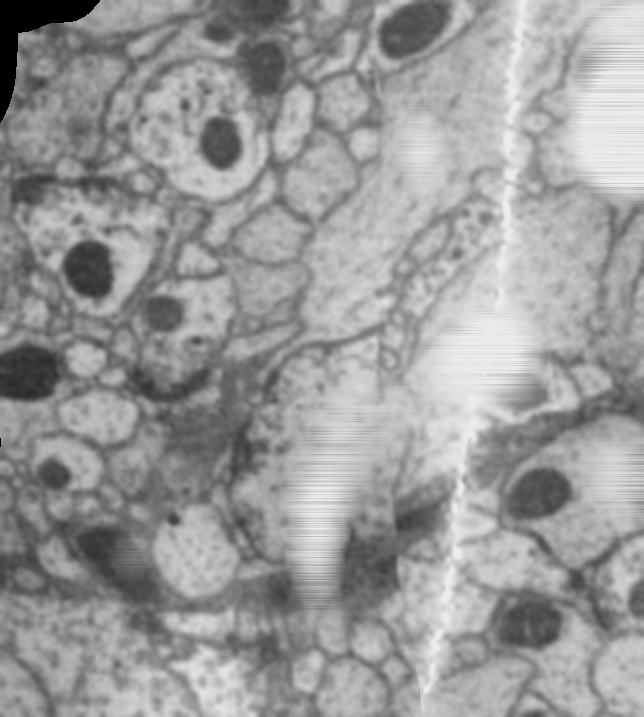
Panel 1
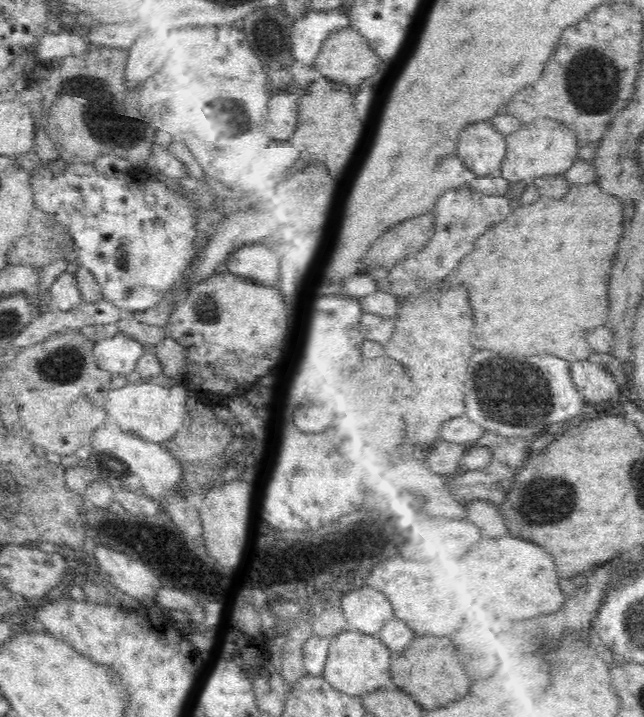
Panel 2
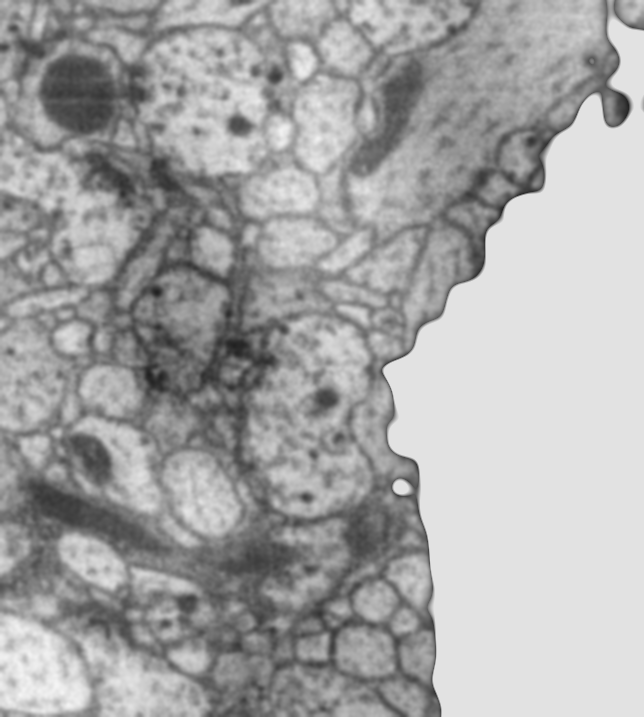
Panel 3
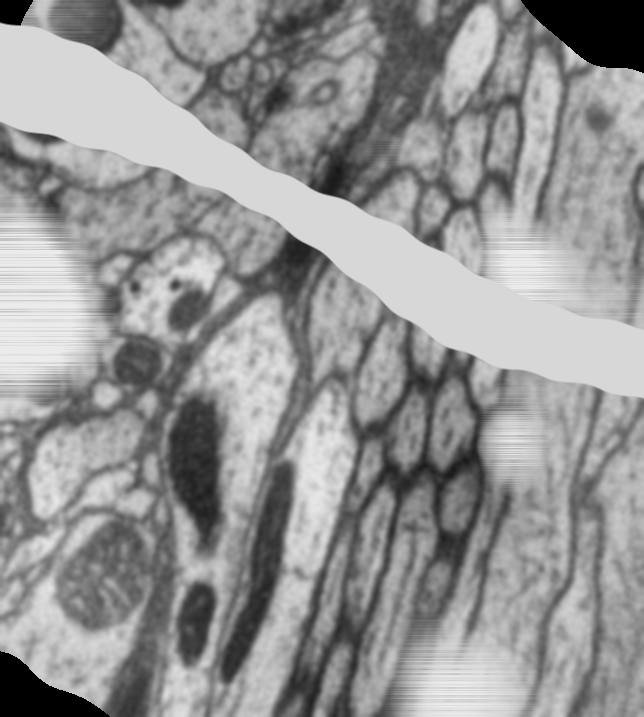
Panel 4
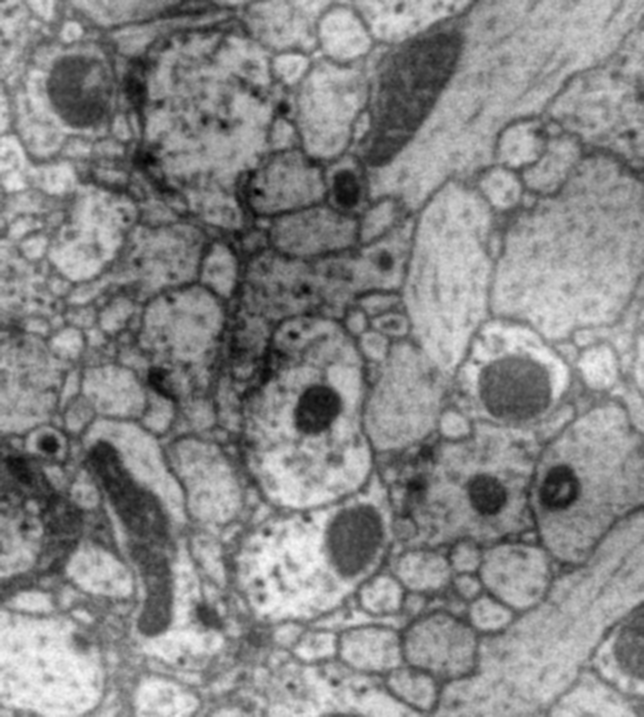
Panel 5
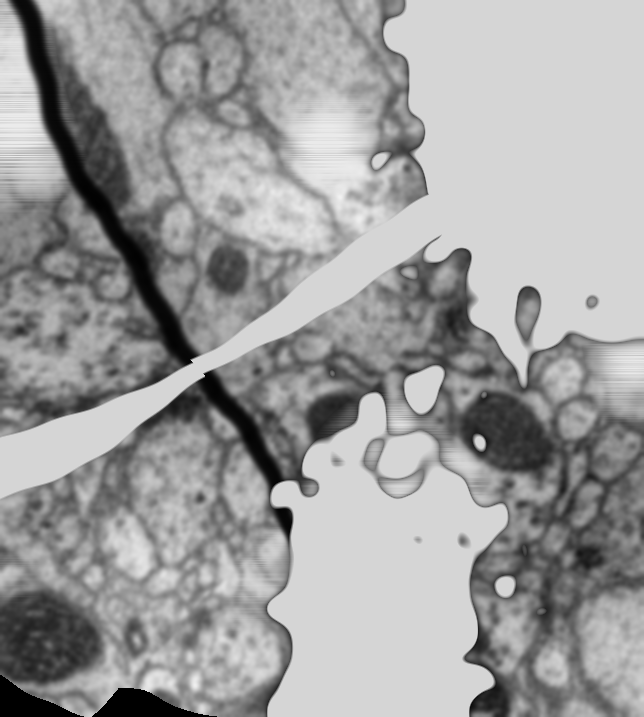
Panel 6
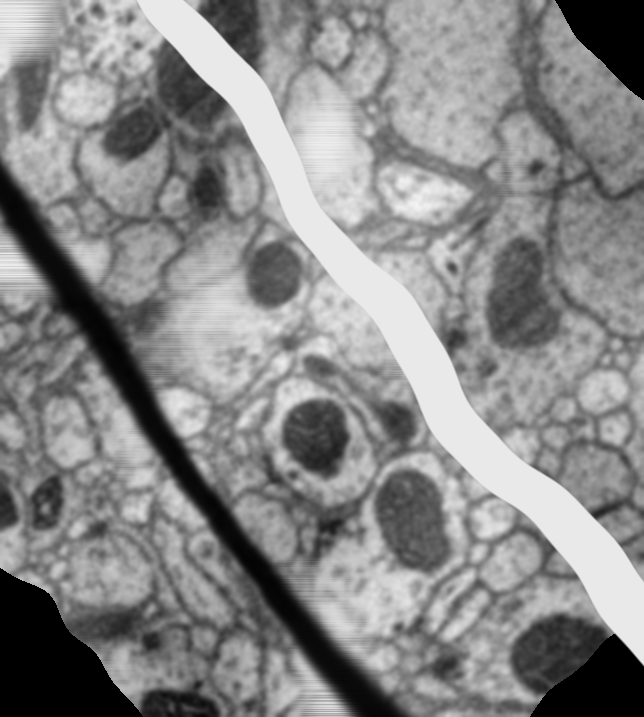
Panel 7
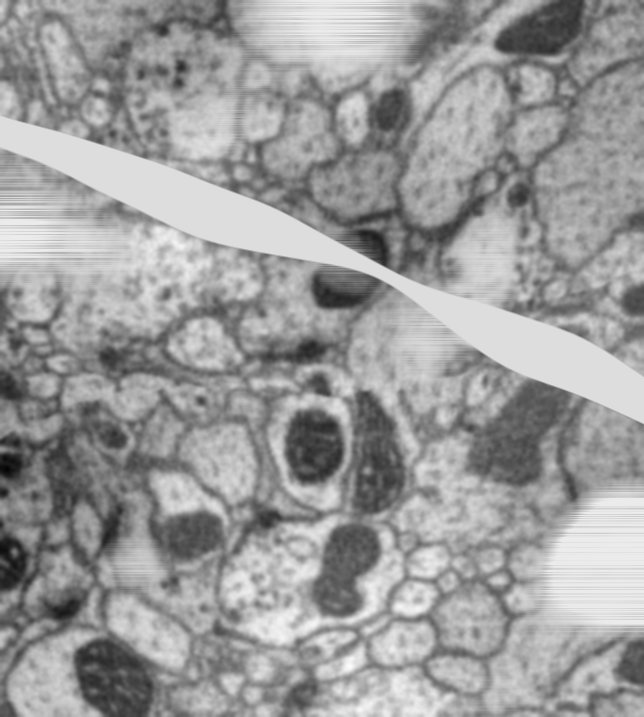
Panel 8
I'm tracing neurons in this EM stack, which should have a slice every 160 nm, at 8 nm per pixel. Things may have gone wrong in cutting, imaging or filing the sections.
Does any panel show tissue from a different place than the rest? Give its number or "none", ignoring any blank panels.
4

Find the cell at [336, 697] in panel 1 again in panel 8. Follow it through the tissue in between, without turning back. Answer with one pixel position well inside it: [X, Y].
[407, 641]

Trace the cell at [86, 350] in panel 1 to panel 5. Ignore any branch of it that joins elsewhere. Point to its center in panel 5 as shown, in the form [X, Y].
[68, 343]

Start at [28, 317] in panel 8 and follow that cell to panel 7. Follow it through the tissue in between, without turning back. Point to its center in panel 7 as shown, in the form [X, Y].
[69, 440]

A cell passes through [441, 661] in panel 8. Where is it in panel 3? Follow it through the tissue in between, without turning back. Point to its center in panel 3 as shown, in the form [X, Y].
[409, 697]

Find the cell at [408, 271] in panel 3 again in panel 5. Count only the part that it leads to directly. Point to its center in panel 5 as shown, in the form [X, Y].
[273, 288]

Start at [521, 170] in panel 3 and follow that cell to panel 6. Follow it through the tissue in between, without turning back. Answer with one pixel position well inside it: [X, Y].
[181, 68]

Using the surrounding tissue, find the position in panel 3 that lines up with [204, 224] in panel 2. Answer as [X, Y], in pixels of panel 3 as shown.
[160, 203]

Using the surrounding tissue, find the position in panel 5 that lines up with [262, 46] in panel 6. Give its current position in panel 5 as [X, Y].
[577, 191]

